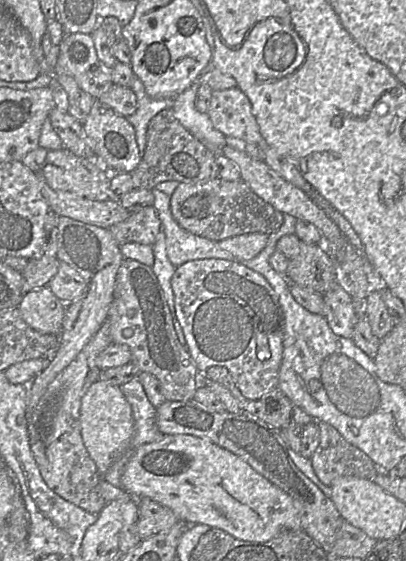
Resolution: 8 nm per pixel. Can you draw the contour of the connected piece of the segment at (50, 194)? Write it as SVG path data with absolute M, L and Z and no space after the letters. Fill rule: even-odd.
M66 148L49 150L38 171L43 195L52 211L87 224L109 229L130 216L111 187L112 176L105 171L107 165L98 157L80 157Z

